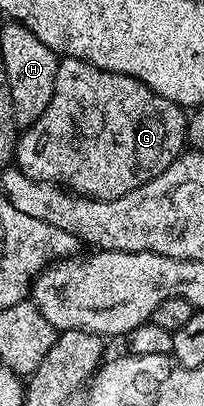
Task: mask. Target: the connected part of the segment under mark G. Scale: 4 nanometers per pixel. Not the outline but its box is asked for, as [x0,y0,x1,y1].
[16,56,188,200]

